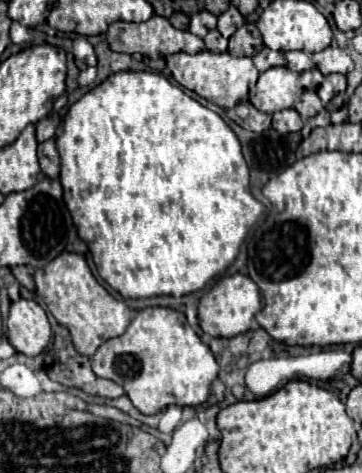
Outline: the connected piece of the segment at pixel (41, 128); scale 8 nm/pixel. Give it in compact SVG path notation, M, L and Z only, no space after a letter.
M46 116L44 120L40 120L40 122L36 124L36 140L38 140L38 142L44 142L44 140L54 138L56 126L58 126L58 118L56 118L56 116Z

